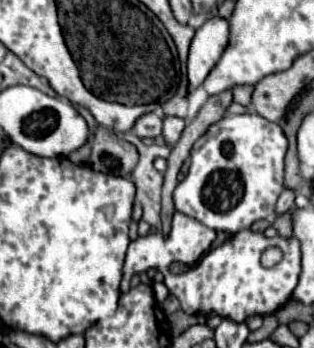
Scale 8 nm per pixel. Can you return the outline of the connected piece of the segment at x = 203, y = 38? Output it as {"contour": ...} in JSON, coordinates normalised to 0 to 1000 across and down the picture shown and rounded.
{"contour":[[[666,46],[659,63],[621,92],[596,172],[596,230],[602,230],[596,270],[608,270],[627,247],[646,241],[672,195],[704,167],[723,115],[729,115],[729,75],[723,57],[704,57],[697,46]]]}

